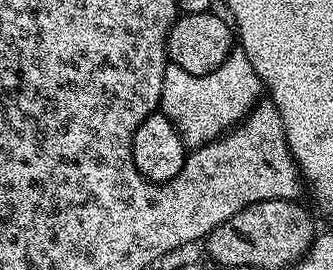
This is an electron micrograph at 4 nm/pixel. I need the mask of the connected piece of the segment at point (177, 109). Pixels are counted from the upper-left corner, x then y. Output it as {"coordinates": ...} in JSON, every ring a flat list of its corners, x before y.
{"coordinates":[[169,63,168,69,164,71,159,111,176,127,189,149,217,140,247,118,248,113,256,107,262,92,258,74,254,74,254,70,247,66,232,67,205,76,195,76,186,74,186,70,177,64]]}

